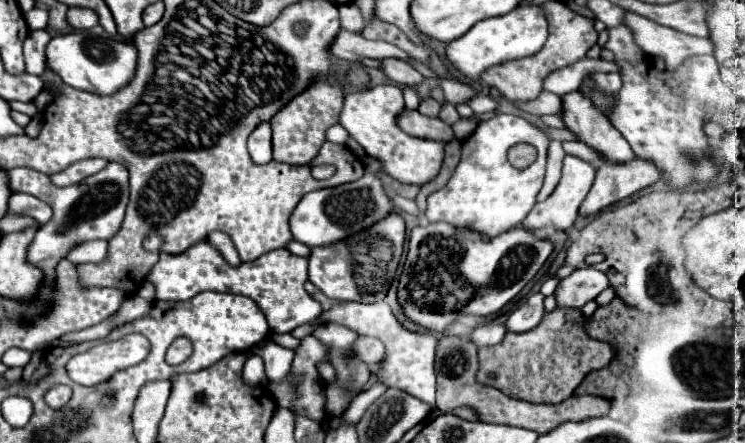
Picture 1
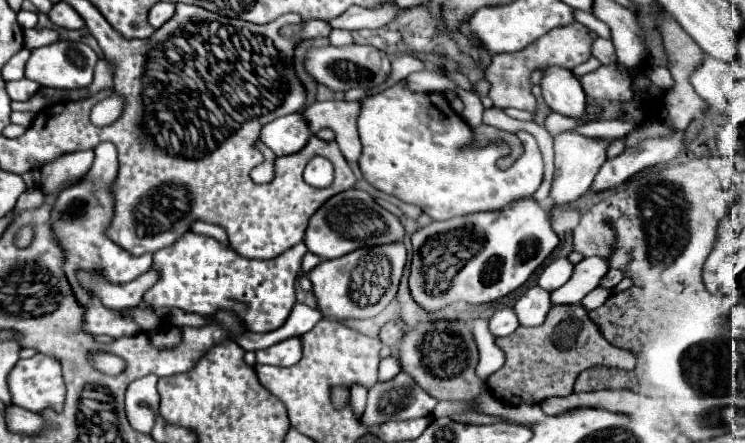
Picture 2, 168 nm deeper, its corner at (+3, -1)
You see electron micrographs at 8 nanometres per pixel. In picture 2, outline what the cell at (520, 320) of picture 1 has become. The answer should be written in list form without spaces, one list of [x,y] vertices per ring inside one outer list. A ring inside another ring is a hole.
[[[538,285],[530,287],[514,305],[520,325],[542,325],[550,307],[550,293]]]

